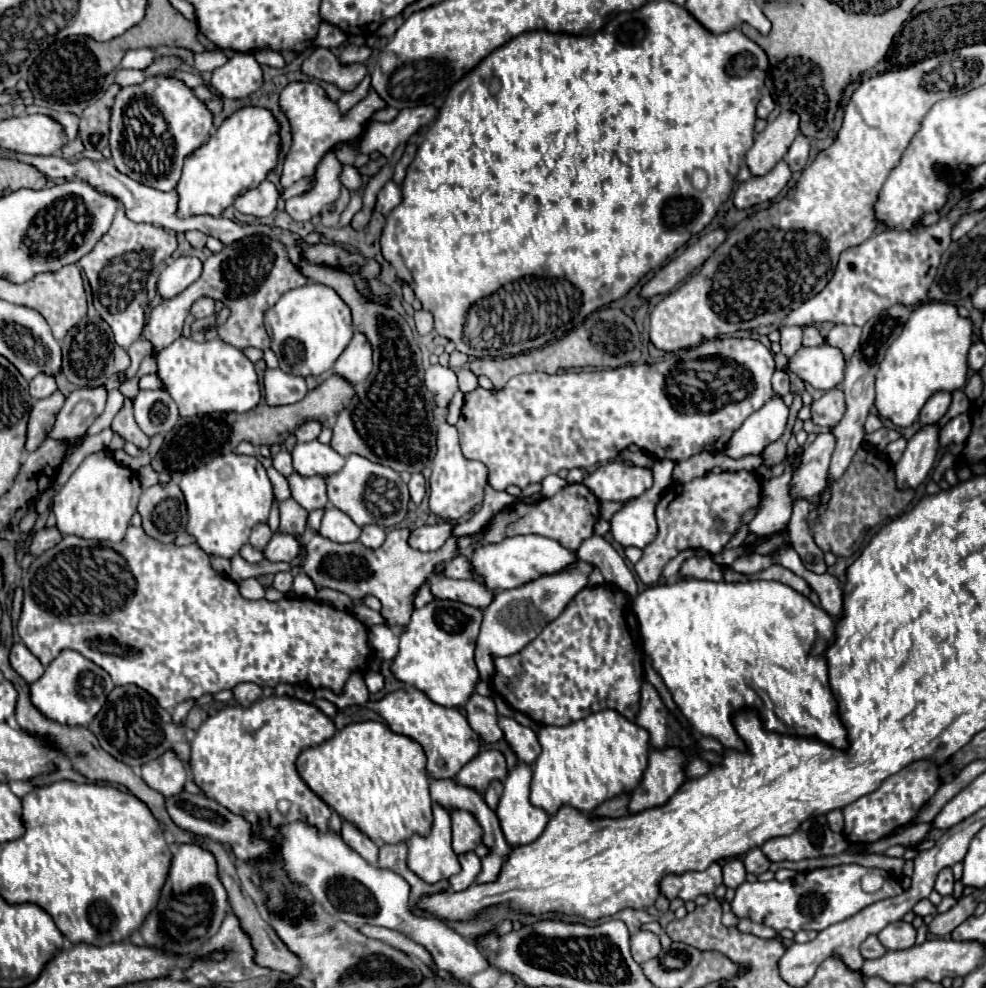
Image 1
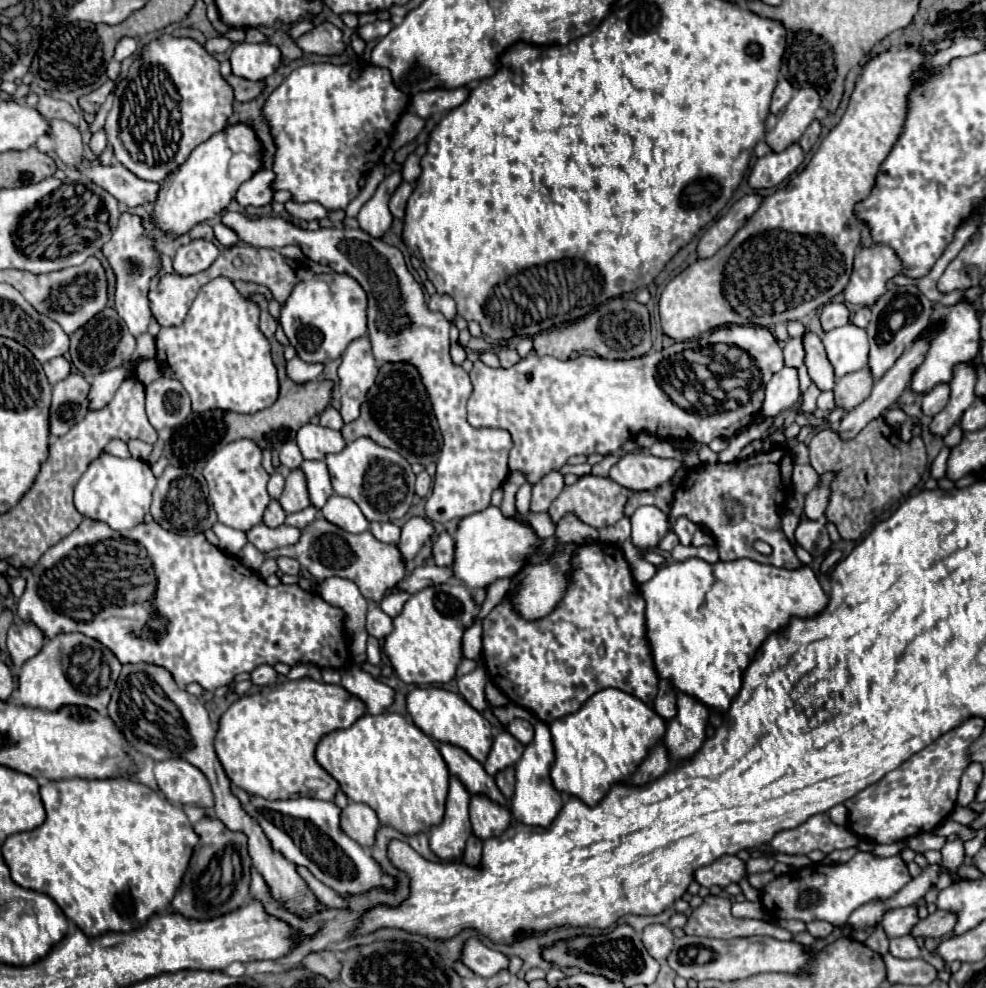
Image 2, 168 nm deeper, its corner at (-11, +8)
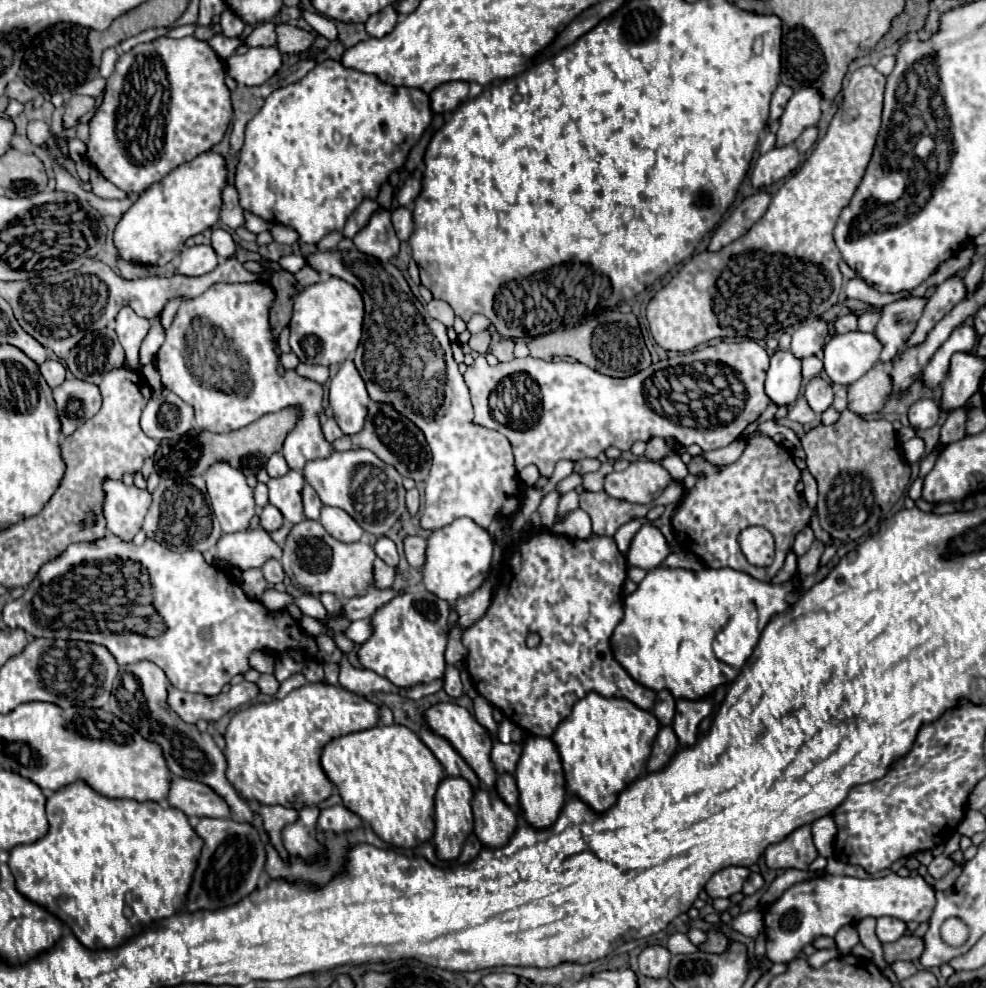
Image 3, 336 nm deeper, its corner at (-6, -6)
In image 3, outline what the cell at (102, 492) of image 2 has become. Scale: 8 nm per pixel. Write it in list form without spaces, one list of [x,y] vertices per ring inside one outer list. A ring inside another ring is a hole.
[[[105,480],[101,490],[105,492],[103,516],[107,520],[107,530],[123,542],[131,542],[141,530],[143,516],[151,504],[151,494],[139,490],[135,484],[127,486],[121,480]]]

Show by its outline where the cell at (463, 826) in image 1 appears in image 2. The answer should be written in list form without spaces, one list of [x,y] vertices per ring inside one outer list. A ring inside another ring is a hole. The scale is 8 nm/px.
[[[484,794],[472,796],[470,822],[472,822],[472,830],[474,830],[474,834],[478,834],[478,838],[482,838],[482,840],[496,838],[510,826],[510,818],[512,818],[512,814],[510,814],[508,806],[500,806],[496,802],[492,802],[490,798],[486,798]]]

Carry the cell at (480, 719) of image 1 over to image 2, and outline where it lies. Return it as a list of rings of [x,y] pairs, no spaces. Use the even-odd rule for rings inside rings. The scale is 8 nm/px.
[[[478,666],[474,672],[466,674],[466,676],[460,676],[458,678],[458,690],[460,694],[468,700],[470,706],[474,706],[478,712],[482,712],[488,702],[486,702],[486,696],[484,696],[484,684],[486,684],[486,670],[484,666]]]

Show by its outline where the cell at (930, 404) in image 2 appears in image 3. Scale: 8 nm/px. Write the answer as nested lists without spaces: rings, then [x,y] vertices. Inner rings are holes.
[[[919,400],[909,408],[909,422],[913,428],[931,428],[939,420],[939,404],[935,400]]]

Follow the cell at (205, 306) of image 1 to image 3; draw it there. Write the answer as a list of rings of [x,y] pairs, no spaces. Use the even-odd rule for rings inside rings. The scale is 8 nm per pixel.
[[[255,282],[255,284],[213,284],[201,296],[181,302],[177,316],[165,334],[165,342],[155,356],[155,366],[161,374],[163,386],[167,390],[175,392],[183,402],[193,406],[195,422],[201,430],[231,432],[231,430],[239,430],[239,428],[255,422],[259,416],[265,416],[267,412],[279,412],[281,408],[287,408],[287,406],[299,406],[303,416],[301,416],[297,428],[287,436],[285,446],[283,446],[283,456],[291,470],[303,472],[303,468],[309,460],[325,458],[331,452],[331,444],[323,438],[319,418],[317,418],[317,412],[321,410],[323,388],[317,382],[301,378],[295,370],[287,370],[285,376],[277,374],[279,356],[277,356],[275,344],[271,340],[269,316],[267,316],[269,304],[273,300],[275,300],[275,292],[267,284],[261,284],[261,282]],[[201,320],[211,324],[207,330],[213,330],[213,332],[203,334]]]

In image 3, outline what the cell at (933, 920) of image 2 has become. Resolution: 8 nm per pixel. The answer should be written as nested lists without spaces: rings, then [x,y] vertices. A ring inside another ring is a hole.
[[[905,934],[897,942],[883,944],[883,950],[885,950],[885,960],[889,964],[895,960],[917,960],[925,950],[925,942],[923,942],[923,938]]]

